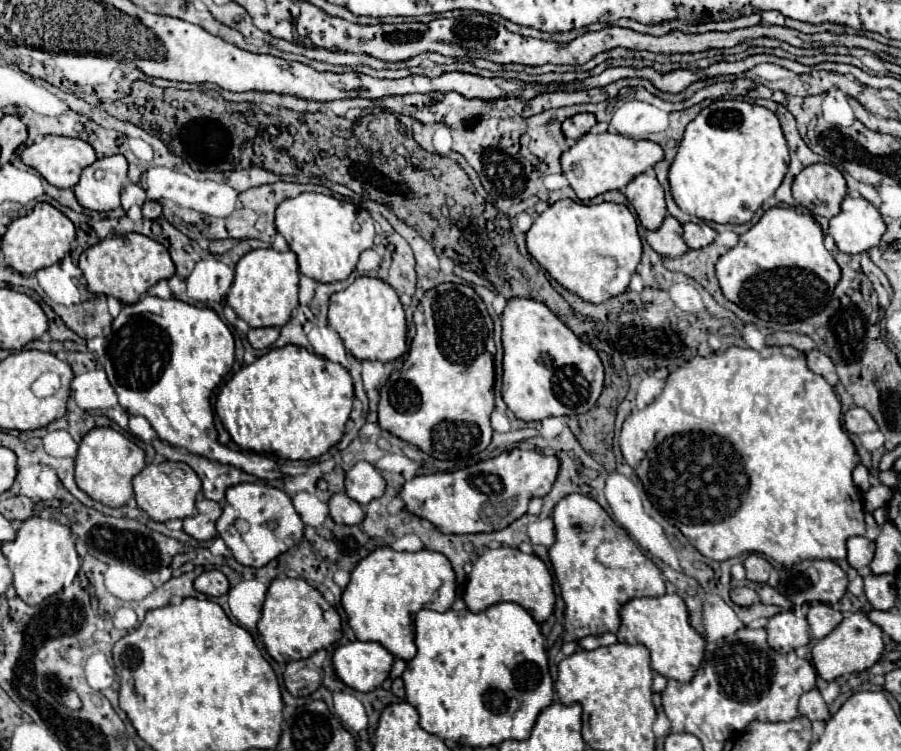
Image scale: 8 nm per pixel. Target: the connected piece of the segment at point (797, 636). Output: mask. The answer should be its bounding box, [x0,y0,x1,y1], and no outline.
[766,611,808,653]

